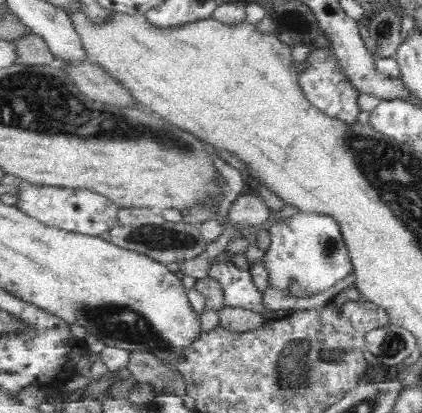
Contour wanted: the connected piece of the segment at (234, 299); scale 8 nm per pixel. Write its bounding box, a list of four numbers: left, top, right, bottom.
[212,261,271,313]

